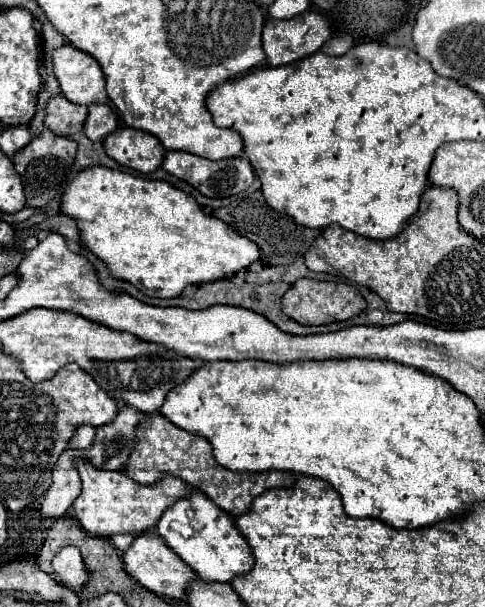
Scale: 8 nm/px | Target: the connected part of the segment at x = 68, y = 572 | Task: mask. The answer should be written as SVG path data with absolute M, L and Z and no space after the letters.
M63 547L55 559L53 559L53 569L55 569L55 575L69 583L71 587L75 587L77 591L87 583L89 579L89 573L83 565L83 559L81 559L81 553L79 549L75 547Z

